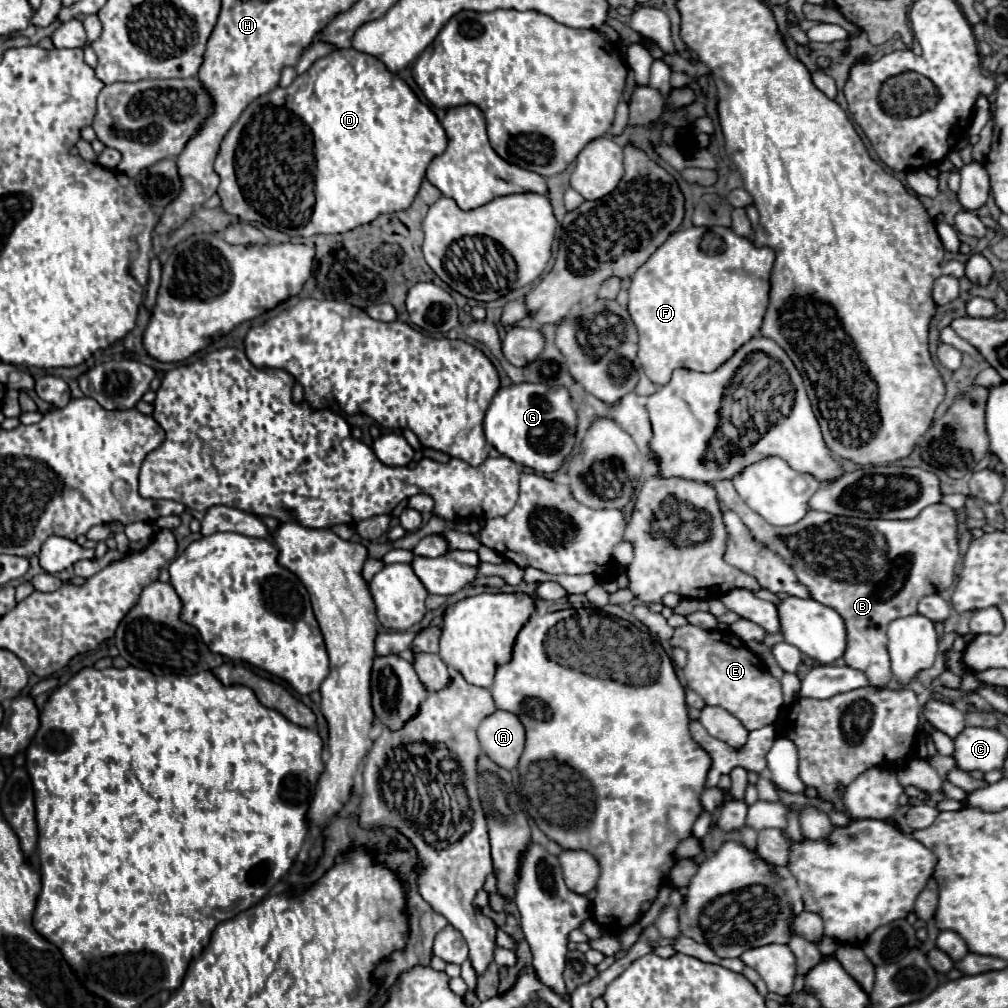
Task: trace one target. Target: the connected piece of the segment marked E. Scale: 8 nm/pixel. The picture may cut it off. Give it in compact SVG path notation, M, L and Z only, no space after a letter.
M686 624L674 630L670 642L688 652L688 664L684 668L686 684L690 690L700 694L708 706L720 706L728 710L744 724L746 730L760 730L776 722L782 706L780 682L768 672L764 662L730 630L706 632Z

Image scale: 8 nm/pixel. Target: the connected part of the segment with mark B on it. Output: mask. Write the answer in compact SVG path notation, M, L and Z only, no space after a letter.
M730 480L716 482L714 484L718 498L724 508L734 510L744 526L750 530L754 540L772 552L776 552L798 576L798 580L810 590L812 598L824 606L834 608L846 622L848 630L848 648L844 654L844 660L850 668L862 670L870 682L870 686L884 688L888 680L892 680L892 668L888 658L888 638L886 628L894 618L910 616L916 612L916 606L920 598L926 594L938 594L940 590L948 588L954 580L954 566L958 562L958 524L954 510L946 504L928 506L922 510L914 522L898 522L898 520L860 520L860 518L846 518L846 516L834 516L818 510L810 510L802 522L786 528L770 526L760 514L754 514L738 498L738 492L734 490L734 484Z

